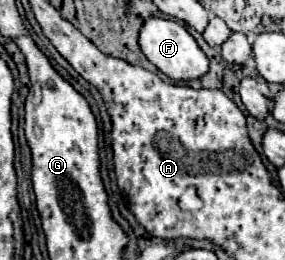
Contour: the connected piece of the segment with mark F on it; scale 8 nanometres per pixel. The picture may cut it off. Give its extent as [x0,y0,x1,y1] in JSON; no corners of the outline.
[138,18,208,80]

